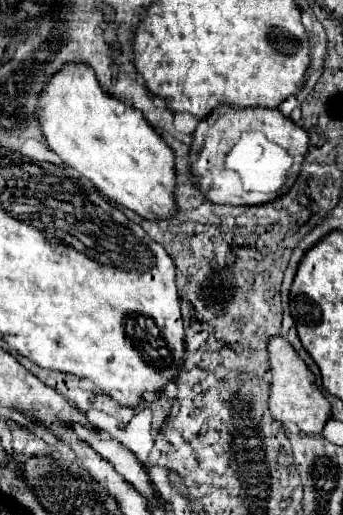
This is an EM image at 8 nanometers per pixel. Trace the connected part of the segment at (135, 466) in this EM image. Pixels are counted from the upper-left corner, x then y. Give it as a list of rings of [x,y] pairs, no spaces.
[[[74,426],[74,430],[78,432],[78,438],[82,438],[84,442],[90,442],[90,446],[104,458],[108,460],[116,472],[126,478],[142,496],[152,498],[154,496],[154,488],[150,484],[150,476],[146,466],[134,456],[134,452],[130,452],[122,442],[118,442],[116,438],[112,438],[108,432],[98,430],[92,432],[84,426]]]

